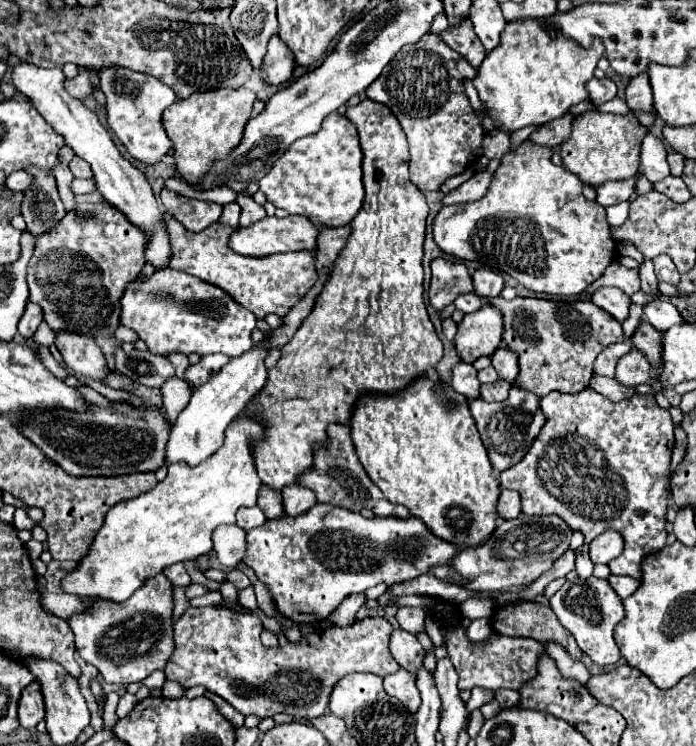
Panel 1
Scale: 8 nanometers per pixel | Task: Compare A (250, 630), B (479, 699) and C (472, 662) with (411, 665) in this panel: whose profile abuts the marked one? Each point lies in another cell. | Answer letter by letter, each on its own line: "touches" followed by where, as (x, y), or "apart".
A: touches (390, 650)
B: apart
C: apart

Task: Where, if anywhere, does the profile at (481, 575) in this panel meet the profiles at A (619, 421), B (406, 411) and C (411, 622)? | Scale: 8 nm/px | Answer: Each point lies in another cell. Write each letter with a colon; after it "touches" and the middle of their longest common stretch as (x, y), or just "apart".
A: touches (550, 514)
B: touches (484, 541)
C: apart

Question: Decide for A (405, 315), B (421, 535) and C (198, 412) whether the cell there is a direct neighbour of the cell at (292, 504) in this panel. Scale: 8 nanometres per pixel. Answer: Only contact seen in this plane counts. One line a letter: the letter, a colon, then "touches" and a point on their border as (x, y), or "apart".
A: touches (287, 484)
B: touches (302, 513)
C: apart

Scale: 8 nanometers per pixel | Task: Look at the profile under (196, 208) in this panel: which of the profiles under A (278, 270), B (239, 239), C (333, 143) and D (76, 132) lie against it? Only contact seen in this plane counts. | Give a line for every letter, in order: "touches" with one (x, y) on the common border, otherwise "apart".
A: touches (187, 228)
B: apart
C: apart
D: touches (160, 203)

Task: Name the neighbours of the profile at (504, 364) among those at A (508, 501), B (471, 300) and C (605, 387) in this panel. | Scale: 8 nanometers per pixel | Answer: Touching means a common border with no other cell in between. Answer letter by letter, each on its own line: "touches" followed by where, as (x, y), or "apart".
A: apart
B: apart
C: apart

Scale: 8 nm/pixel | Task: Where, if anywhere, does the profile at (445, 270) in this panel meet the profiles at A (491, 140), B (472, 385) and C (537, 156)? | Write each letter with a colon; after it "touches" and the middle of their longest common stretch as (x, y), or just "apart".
A: apart
B: apart
C: touches (453, 258)

